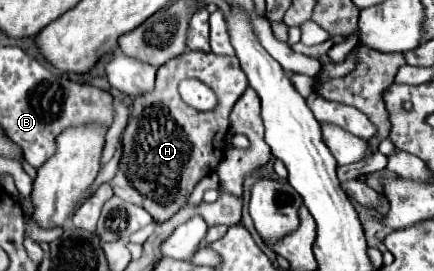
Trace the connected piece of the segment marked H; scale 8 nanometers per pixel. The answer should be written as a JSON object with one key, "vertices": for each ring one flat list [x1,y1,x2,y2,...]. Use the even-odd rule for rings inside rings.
{"vertices":[[184,51,182,55,166,61,156,75,156,87,150,93,138,95,132,103,130,111,130,121,120,135,122,141,122,157,118,165,118,173,110,181,114,195,122,197,124,201,130,201,134,205,142,205,158,223,170,219,178,209,182,209,188,201,188,195,192,193,194,185,212,173,218,163,224,157,224,147,226,147,226,135,230,131,230,111,238,97,248,89,246,73,238,65,236,57,220,57,214,53,202,53,202,51],[182,79,200,79,202,83,210,85,214,93,218,95,218,107,214,111,196,111,194,107,186,105,178,93,178,85]]}

